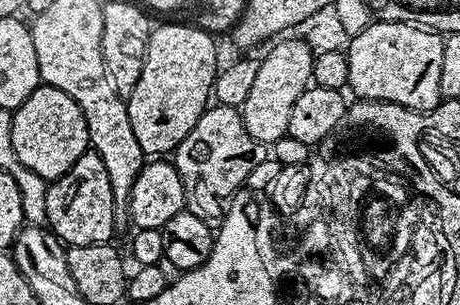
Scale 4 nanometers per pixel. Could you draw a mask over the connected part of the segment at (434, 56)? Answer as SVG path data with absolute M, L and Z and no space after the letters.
M379 21L367 25L364 31L353 34L350 38L350 47L345 52L348 59L348 79L350 80L349 92L354 92L355 98L364 100L387 101L388 103L400 104L404 108L414 109L416 112L428 113L438 106L443 100L442 88L440 87L440 67L444 67L444 37L443 34L420 25L408 25L405 21Z

